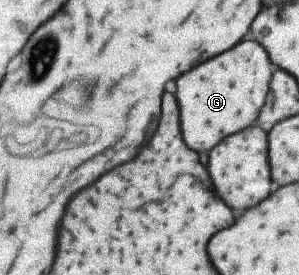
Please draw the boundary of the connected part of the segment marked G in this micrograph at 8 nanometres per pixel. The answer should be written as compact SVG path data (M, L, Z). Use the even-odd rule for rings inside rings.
M243 40L227 52L203 62L175 80L179 102L179 126L185 144L195 152L209 152L221 140L251 127L266 100L271 80L271 62L253 40Z

